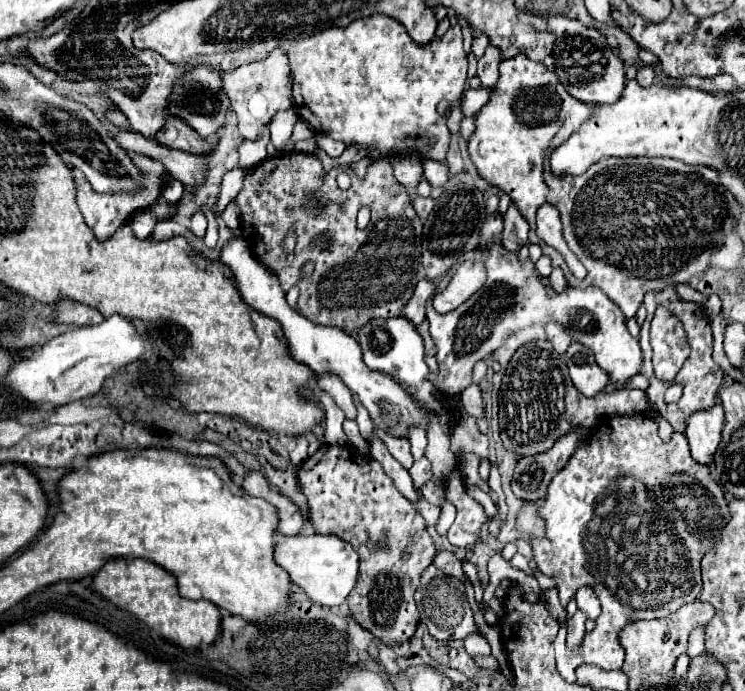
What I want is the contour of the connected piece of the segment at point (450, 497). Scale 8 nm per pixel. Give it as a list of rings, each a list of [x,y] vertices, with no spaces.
[[[455,473],[447,481],[445,493],[447,493],[447,501],[451,501],[457,507],[457,519],[449,527],[447,539],[455,547],[471,549],[479,541],[481,527],[489,521],[489,517],[485,509],[465,493],[465,485],[459,473]]]

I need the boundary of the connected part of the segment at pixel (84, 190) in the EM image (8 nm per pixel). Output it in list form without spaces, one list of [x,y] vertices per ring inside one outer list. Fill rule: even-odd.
[[[129,153],[129,155],[133,159],[133,163],[147,177],[145,179],[147,187],[137,195],[133,195],[133,193],[123,193],[123,195],[97,193],[97,191],[93,191],[93,187],[85,179],[77,179],[77,205],[79,205],[79,209],[81,209],[81,213],[85,217],[85,223],[93,229],[93,233],[95,233],[95,237],[99,241],[105,241],[107,237],[111,237],[133,213],[137,213],[141,209],[147,209],[155,201],[155,197],[161,193],[161,175],[165,173],[165,167],[161,163],[157,163],[157,161],[153,161],[151,157],[145,157],[145,155],[139,155],[139,153]]]

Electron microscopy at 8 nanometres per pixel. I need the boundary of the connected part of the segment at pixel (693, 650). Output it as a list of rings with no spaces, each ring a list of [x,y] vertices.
[[[703,627],[695,629],[691,635],[689,635],[689,643],[687,643],[687,655],[693,659],[693,657],[699,657],[701,653],[705,653],[705,647],[703,647]]]

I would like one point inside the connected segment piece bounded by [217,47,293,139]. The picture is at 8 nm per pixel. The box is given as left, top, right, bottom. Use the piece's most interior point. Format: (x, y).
(256, 91)

